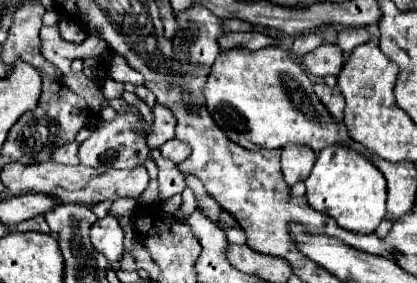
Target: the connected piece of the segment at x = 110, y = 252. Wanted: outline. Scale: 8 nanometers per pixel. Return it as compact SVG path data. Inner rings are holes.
M106 216L102 220L98 220L92 228L90 228L90 240L94 244L94 250L100 252L110 264L120 262L122 258L122 228L118 224L118 220L114 216Z

